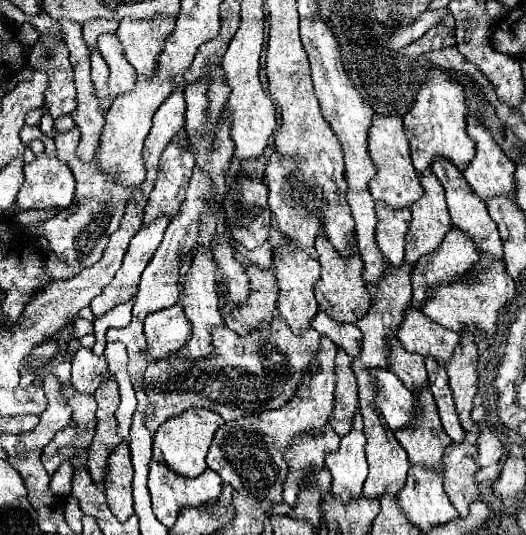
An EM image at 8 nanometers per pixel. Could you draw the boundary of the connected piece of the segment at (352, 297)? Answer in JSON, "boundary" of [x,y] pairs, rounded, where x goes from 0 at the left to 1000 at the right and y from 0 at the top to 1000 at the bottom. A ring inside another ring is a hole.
{"boundary":[[[606,430],[606,437],[603,437],[599,467],[603,467],[606,490],[610,490],[610,523],[606,523],[610,531],[603,531],[603,538],[599,538],[599,557],[603,557],[606,579],[618,579],[622,591],[641,598],[641,602],[667,602],[667,606],[675,606],[705,576],[705,557],[702,557],[698,538],[694,538],[690,490],[683,482],[683,475],[675,475],[663,486],[652,486],[641,475],[641,467],[633,464],[633,456],[618,445],[614,430]]]}

